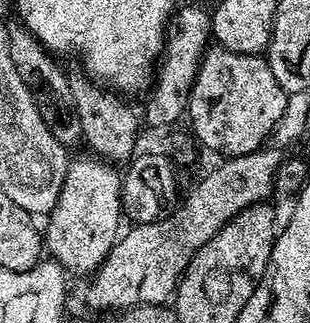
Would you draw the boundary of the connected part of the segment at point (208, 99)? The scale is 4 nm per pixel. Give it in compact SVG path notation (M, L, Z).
M213 45L200 61L198 76L190 92L187 121L192 121L195 141L219 156L237 158L253 154L271 139L288 103L288 93L274 80L267 57L235 54Z

